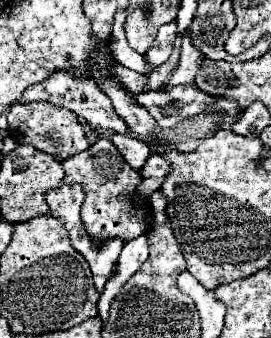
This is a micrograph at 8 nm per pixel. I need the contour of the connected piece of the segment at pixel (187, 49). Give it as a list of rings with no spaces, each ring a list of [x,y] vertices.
[[[188,31],[182,33],[182,55],[180,55],[180,63],[176,67],[176,71],[172,73],[172,79],[168,81],[168,85],[162,87],[162,91],[178,87],[178,85],[194,85],[196,73],[200,69],[200,61],[204,59],[204,55],[200,53],[200,49],[196,49],[192,45],[192,37]]]

